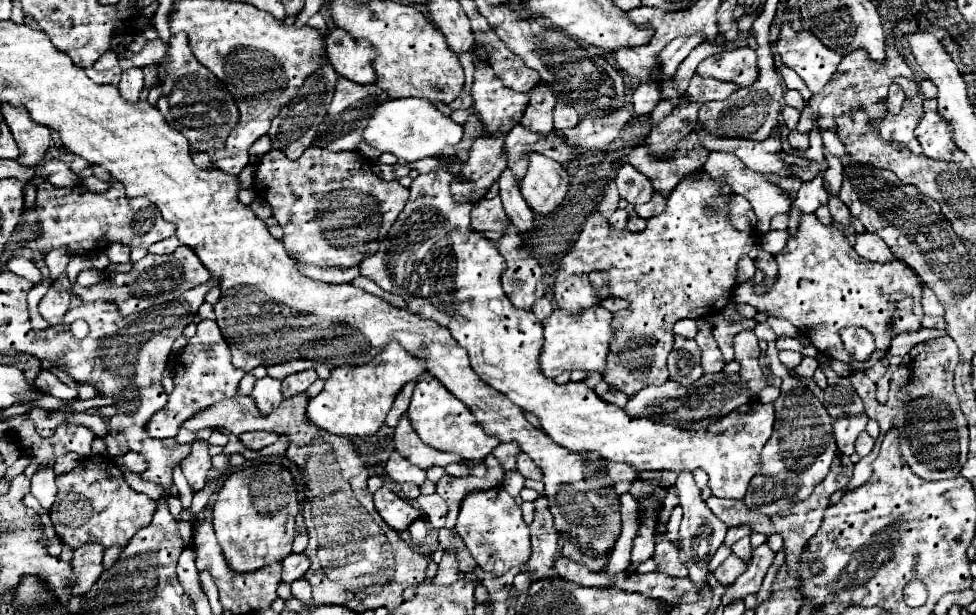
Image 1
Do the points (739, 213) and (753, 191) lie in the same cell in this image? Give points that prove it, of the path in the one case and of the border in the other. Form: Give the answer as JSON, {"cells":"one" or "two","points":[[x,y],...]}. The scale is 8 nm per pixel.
{"cells":"two","points":[[733,194],[744,196],[750,202],[750,205],[752,206],[752,209],[754,210],[754,213],[757,217],[757,225],[755,230]]}

